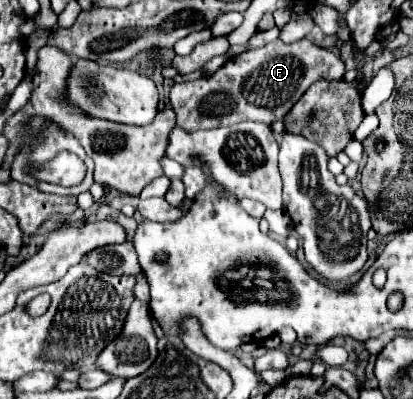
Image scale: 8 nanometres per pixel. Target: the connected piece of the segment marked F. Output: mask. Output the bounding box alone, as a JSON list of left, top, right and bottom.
[170,39,344,131]

